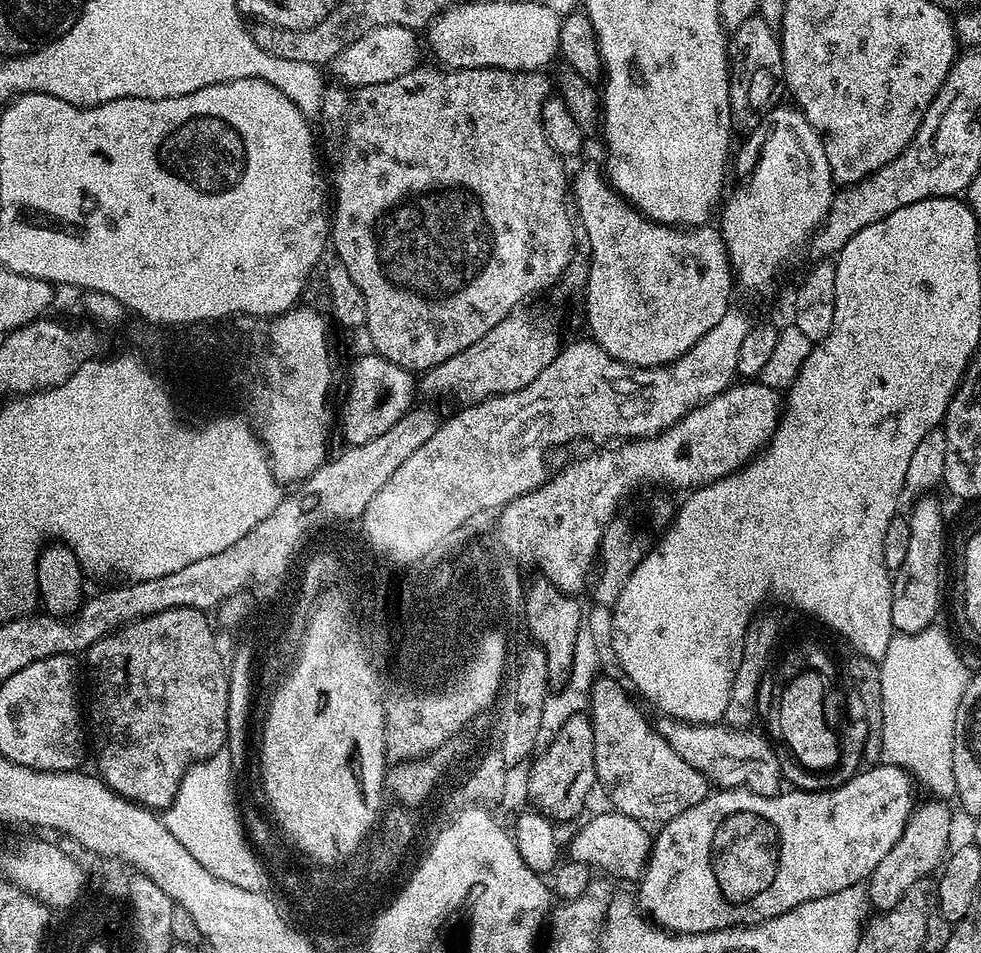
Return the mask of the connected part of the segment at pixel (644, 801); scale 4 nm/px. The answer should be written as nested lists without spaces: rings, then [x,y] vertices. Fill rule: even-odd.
[[[605,674],[593,682],[590,719],[594,726],[594,770],[599,787],[608,791],[611,807],[630,818],[641,822],[673,820],[707,798],[710,785],[690,762],[674,754],[656,731],[655,723],[644,717],[625,688]]]

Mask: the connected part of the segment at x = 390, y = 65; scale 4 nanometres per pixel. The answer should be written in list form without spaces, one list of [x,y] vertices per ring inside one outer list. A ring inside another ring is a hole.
[[[378,26],[372,28],[366,34],[362,34],[362,38],[358,38],[358,42],[350,42],[350,46],[346,46],[346,50],[342,50],[342,54],[338,54],[330,65],[330,71],[337,76],[341,85],[350,88],[361,88],[362,86],[370,86],[371,84],[381,84],[382,82],[390,82],[394,78],[402,78],[402,74],[410,74],[410,70],[421,67],[420,60],[420,44],[422,48],[422,40],[418,37],[417,29],[407,28],[406,26]]]

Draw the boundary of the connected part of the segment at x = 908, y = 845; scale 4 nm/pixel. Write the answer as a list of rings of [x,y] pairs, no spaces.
[[[930,798],[925,804],[917,803],[908,816],[906,826],[902,830],[902,838],[894,842],[894,846],[874,866],[871,876],[866,881],[868,889],[868,902],[877,913],[890,910],[898,906],[902,894],[914,886],[916,880],[928,880],[931,872],[945,863],[950,852],[948,843],[952,840],[952,808],[951,803],[940,798]]]

